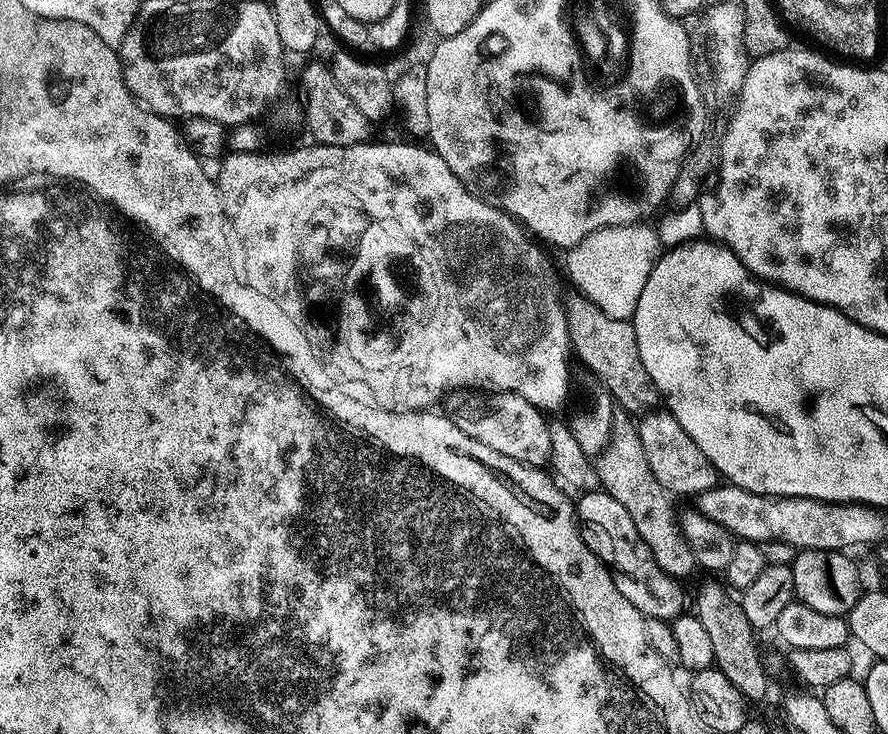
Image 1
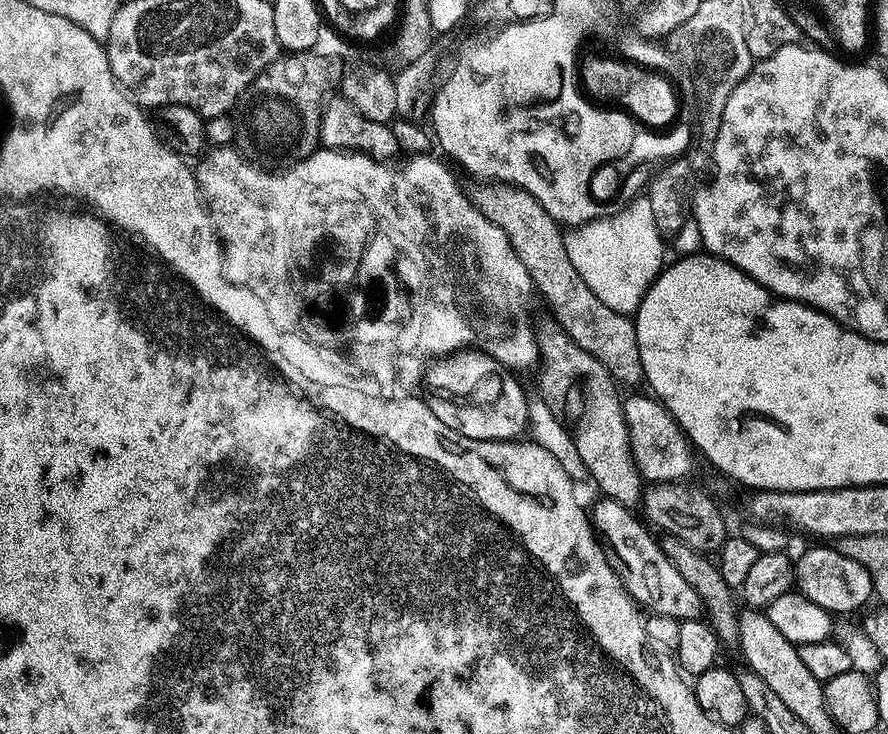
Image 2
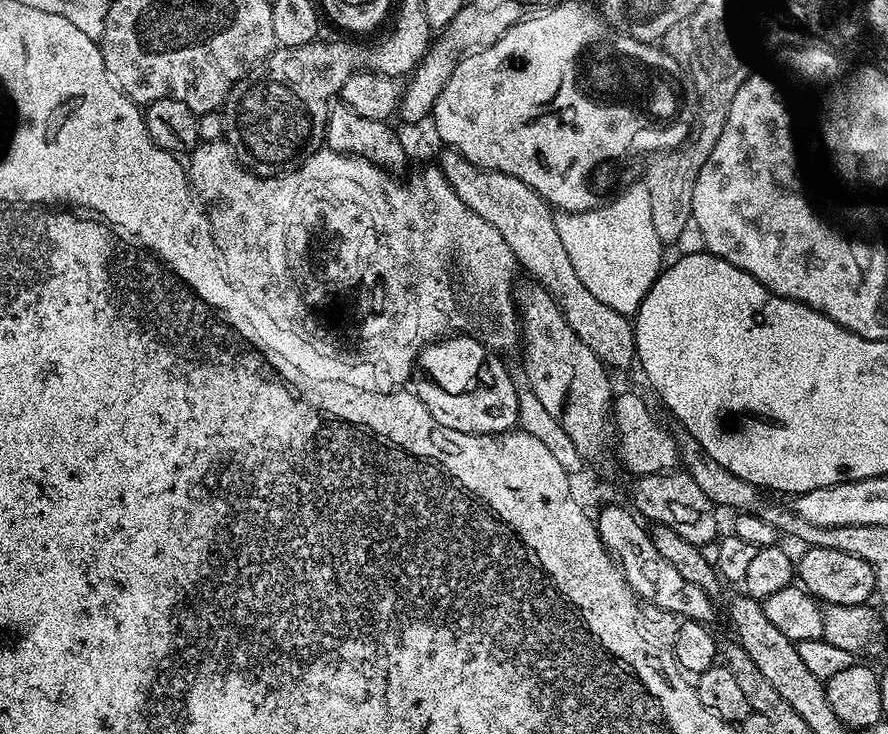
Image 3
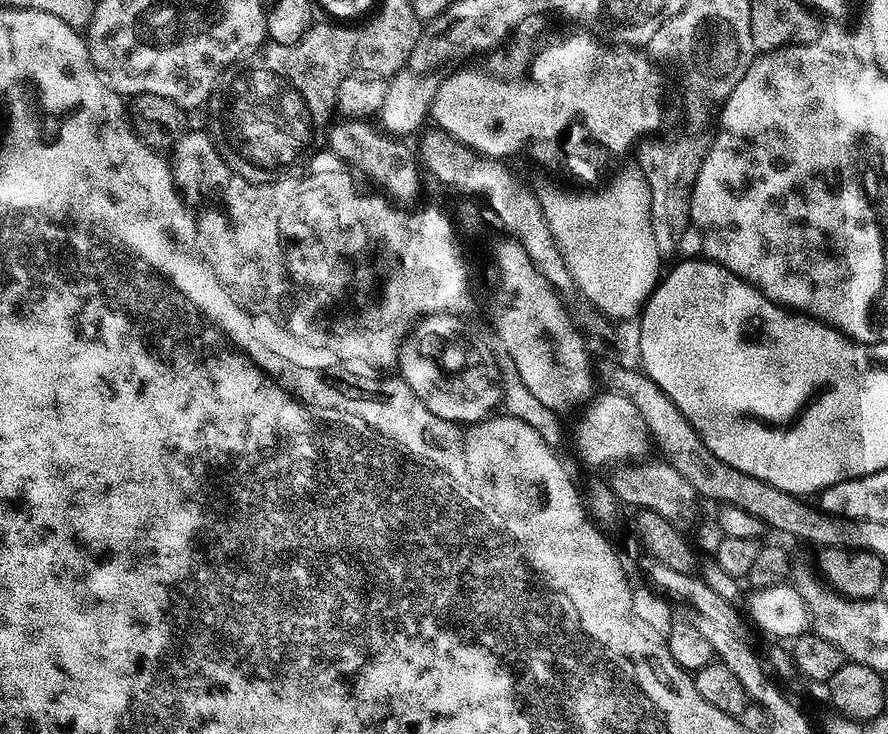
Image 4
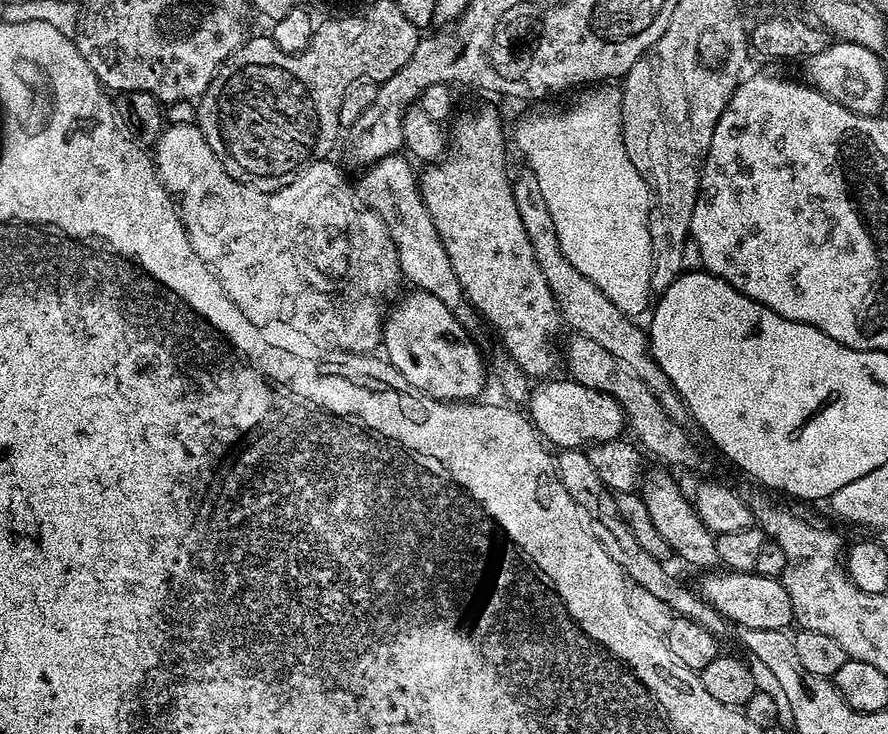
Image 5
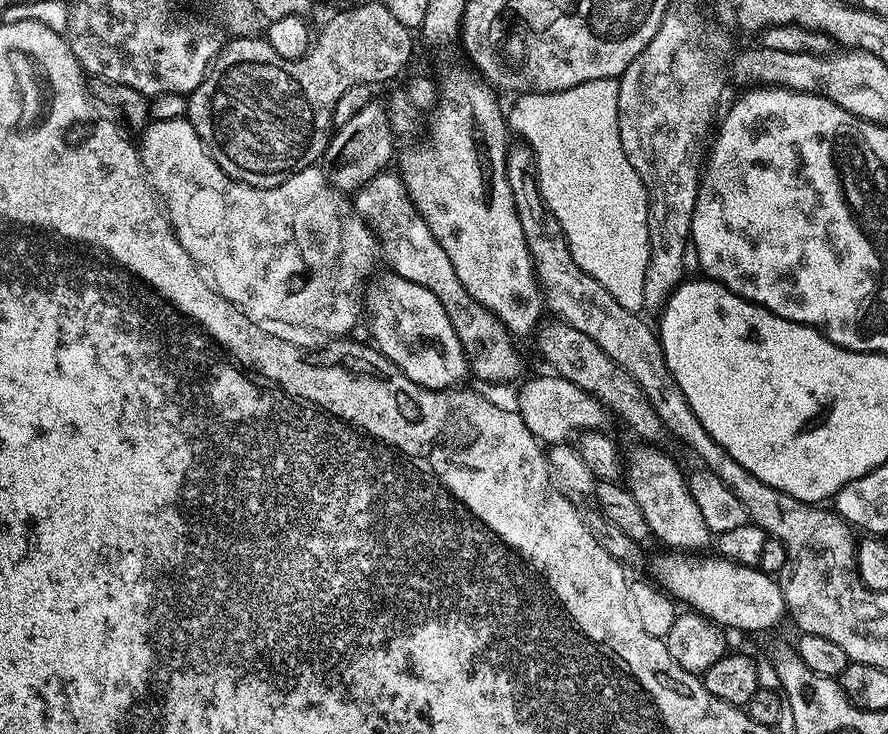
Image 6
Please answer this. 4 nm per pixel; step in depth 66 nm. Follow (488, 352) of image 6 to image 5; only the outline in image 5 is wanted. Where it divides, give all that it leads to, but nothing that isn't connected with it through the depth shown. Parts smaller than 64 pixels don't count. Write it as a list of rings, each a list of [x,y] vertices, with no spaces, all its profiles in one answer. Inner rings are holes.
[[[395,154],[377,161],[368,170],[372,180],[368,180],[368,192],[376,192],[376,204],[384,208],[384,216],[388,216],[385,226],[396,244],[396,253],[400,259],[400,271],[403,279],[413,285],[413,289],[429,292],[438,302],[442,302],[452,310],[458,323],[471,325],[474,309],[464,299],[464,291],[460,288],[458,278],[450,266],[450,258],[442,246],[436,233],[434,222],[428,212],[412,212],[412,208],[420,208],[421,204],[408,204],[408,200],[416,200],[420,195],[417,175],[413,172],[409,157],[404,154]],[[388,208],[408,208],[408,212],[388,212]]]

